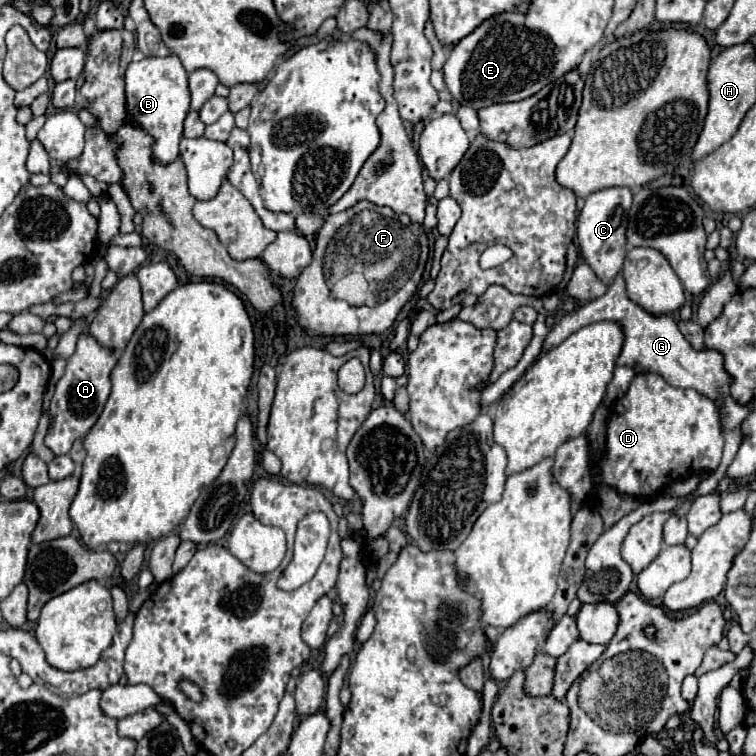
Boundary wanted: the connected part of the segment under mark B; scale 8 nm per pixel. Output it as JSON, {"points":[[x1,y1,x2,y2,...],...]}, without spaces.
{"points":[[175,54,167,58,143,58,141,62,131,62,125,72,125,96,127,107,127,122,149,130,153,136,153,162,155,164,171,164,179,156,179,142,183,136,183,120,189,112,189,90,187,90,187,72]]}

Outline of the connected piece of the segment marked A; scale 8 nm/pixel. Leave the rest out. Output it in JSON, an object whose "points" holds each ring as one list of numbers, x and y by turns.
{"points":[[81,334,77,342,75,354,67,360,67,368,63,378,55,386,55,394,51,400,51,426,45,436,45,446,55,454,67,454,77,438,83,438,91,426,97,422,109,392,111,392,111,370,117,364,113,350,103,348,91,334]]}

